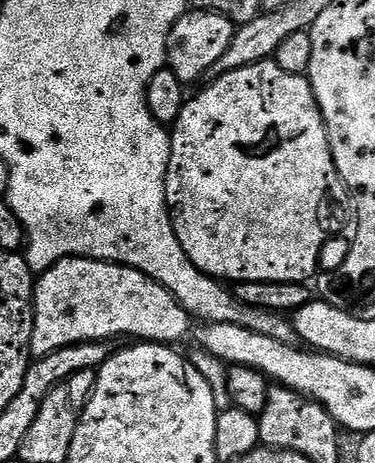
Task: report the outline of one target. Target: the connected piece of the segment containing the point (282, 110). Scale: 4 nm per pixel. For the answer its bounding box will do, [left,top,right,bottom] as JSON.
[165,59,350,283]

